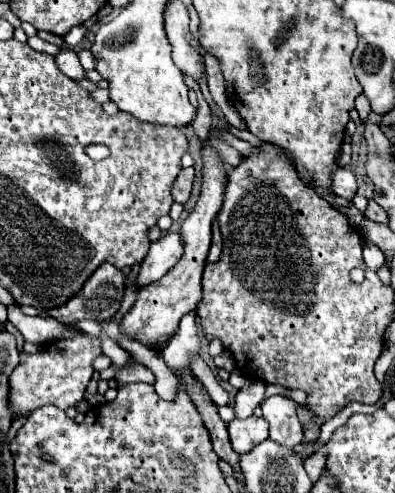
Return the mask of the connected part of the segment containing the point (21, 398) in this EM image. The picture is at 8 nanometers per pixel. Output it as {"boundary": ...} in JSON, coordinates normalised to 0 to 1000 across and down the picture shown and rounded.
{"boundary":[[[172,655],[167,663],[182,675],[177,684],[106,700],[96,716],[51,712],[51,736],[35,744],[30,761],[20,765],[20,781],[25,781],[20,834],[30,838],[30,846],[66,846],[86,830],[111,826],[111,822],[172,830],[213,809],[218,781],[228,777],[238,761],[233,732],[248,720],[258,720],[258,688],[243,680],[192,671]]]}

